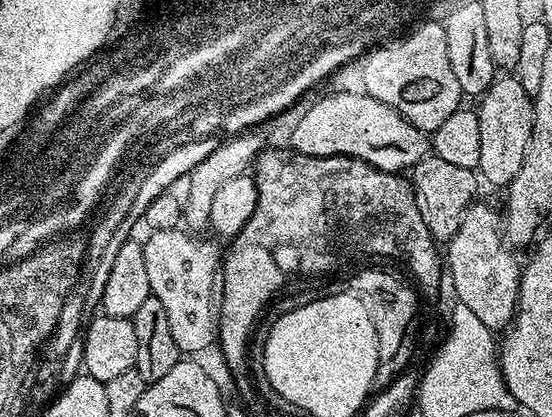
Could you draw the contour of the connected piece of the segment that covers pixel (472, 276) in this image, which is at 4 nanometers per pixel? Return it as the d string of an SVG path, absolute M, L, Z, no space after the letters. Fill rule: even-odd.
M473 202L466 209L456 236L447 240L446 270L454 277L459 303L471 309L482 320L482 325L489 327L493 333L500 333L511 324L516 314L522 267L519 262L516 264L515 257L511 255L513 252L506 246L497 208L495 211L480 202Z

